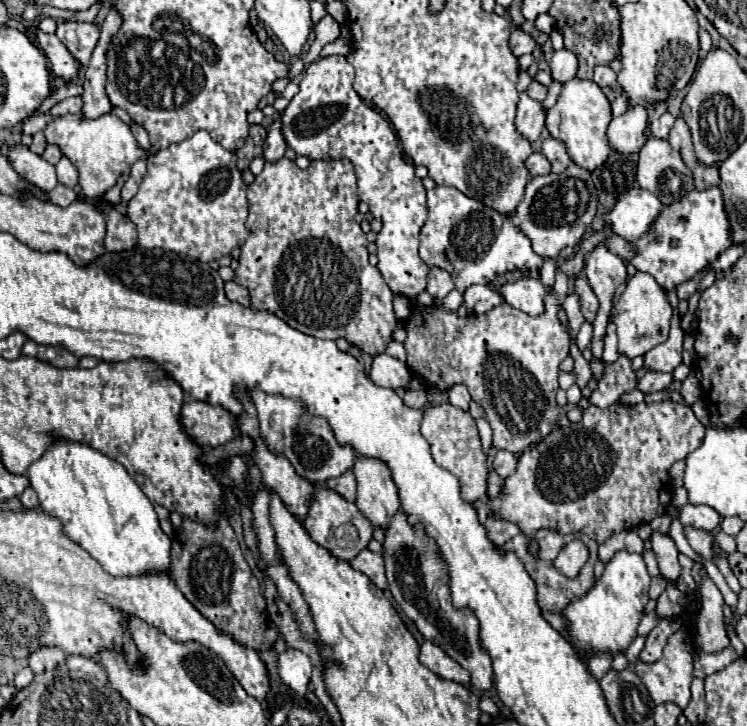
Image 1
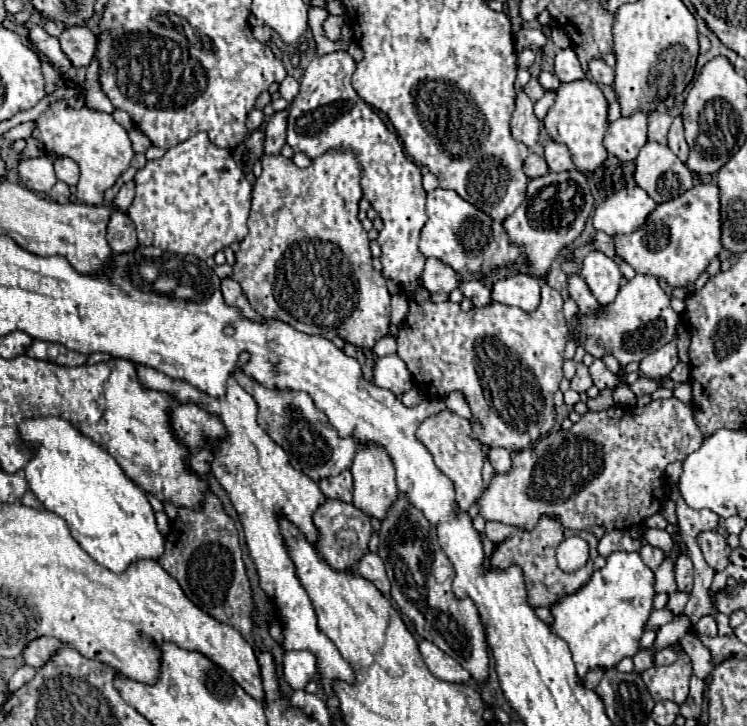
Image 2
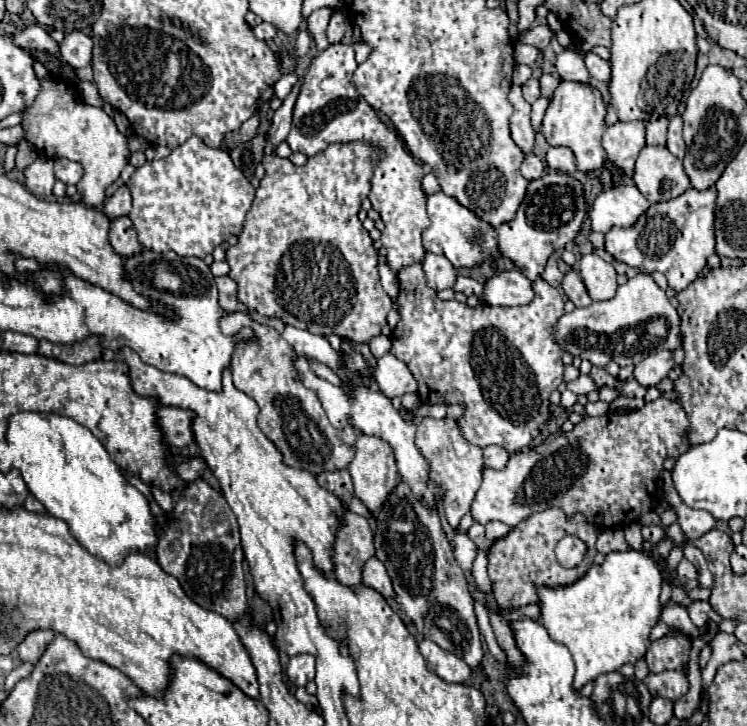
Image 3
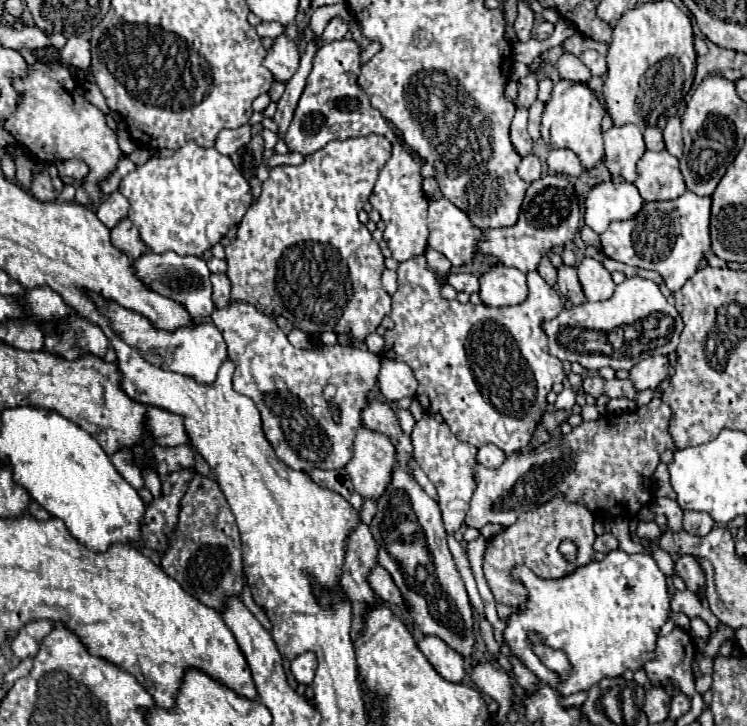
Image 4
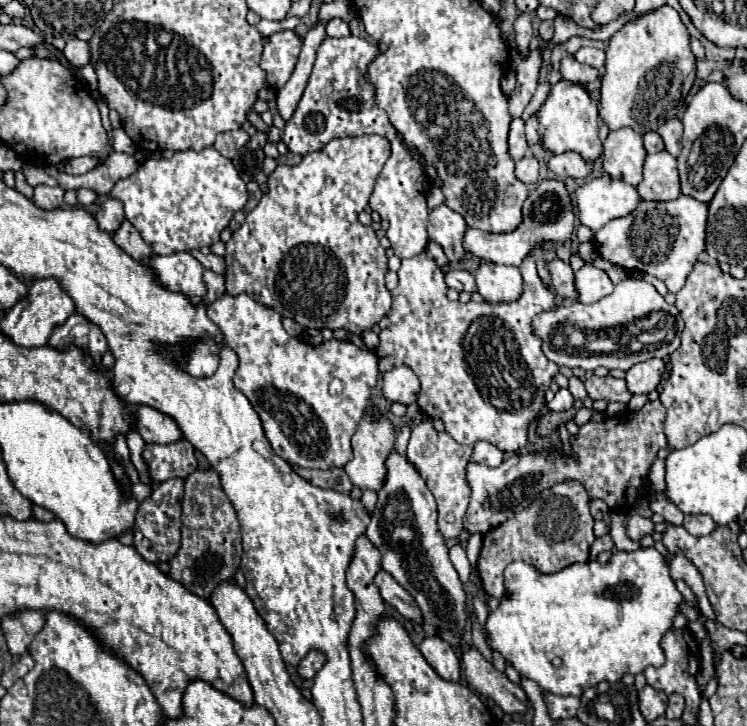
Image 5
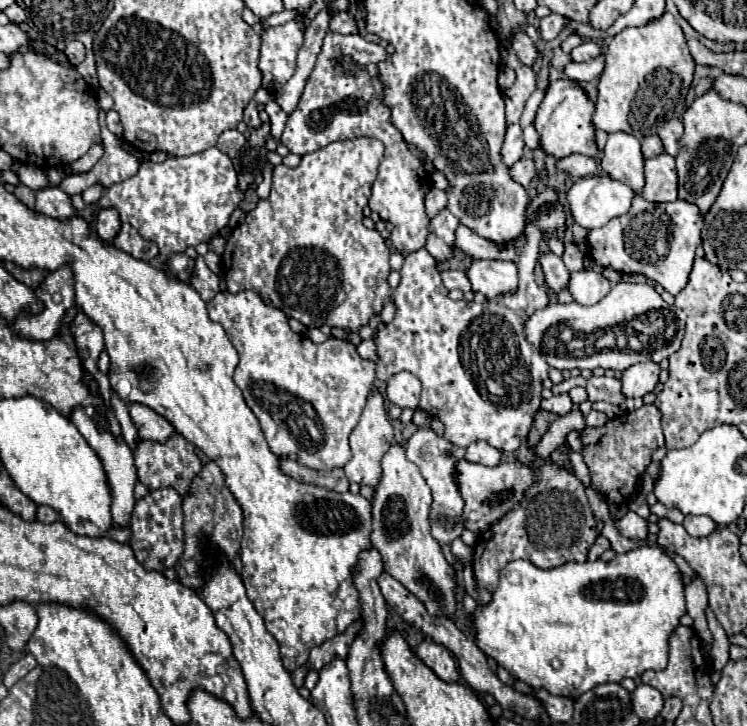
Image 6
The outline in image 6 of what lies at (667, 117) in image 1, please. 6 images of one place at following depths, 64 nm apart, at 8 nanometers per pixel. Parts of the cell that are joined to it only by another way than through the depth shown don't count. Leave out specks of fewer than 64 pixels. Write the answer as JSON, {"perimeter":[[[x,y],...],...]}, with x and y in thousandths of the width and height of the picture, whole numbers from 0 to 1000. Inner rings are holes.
{"perimeter":[[[867,187],[867,190],[859,193],[859,212],[862,212],[865,220],[876,218],[876,215],[881,215],[886,209],[889,209],[889,204],[886,204],[886,196],[884,196],[881,187]]]}

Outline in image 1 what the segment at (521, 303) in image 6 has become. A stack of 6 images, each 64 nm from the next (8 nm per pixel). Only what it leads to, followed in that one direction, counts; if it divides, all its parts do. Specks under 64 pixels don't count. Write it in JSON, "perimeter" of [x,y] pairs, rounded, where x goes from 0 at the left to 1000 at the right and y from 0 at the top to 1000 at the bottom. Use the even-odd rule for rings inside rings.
{"perimeter":[[[739,399],[731,405],[726,435],[710,435],[680,419],[669,419],[656,430],[632,433],[632,444],[627,444],[627,438],[616,438],[613,430],[592,421],[554,416],[552,433],[544,441],[544,501],[552,515],[562,518],[570,534],[600,537],[621,529],[659,587],[661,617],[693,625],[731,603],[747,579],[742,545],[750,499],[763,482],[763,463],[747,430],[750,410]]]}

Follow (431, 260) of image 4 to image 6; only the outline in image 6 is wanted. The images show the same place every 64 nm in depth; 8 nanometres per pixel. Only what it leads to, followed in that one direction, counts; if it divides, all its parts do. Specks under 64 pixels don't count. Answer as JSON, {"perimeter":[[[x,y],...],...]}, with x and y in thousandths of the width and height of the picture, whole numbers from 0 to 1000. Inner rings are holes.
{"perimeter":[[[573,320],[570,328],[570,339],[568,339],[584,358],[597,358],[602,350],[602,339],[594,331],[586,331],[586,325],[581,325],[581,320]]]}

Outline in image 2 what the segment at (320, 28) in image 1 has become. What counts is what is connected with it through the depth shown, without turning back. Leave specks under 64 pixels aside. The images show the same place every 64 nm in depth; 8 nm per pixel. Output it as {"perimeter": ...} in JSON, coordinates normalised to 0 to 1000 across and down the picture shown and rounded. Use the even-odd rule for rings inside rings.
{"perimeter":[[[439,22],[434,30],[434,44],[444,58],[455,55],[455,41],[461,36],[461,25],[458,22]]]}

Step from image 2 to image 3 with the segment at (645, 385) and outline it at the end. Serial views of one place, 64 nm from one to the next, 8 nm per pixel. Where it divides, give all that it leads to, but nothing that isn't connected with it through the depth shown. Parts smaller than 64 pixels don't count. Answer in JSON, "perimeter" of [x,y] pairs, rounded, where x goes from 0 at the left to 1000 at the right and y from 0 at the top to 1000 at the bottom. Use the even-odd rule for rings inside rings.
{"perimeter":[[[835,523],[825,534],[830,537],[833,545],[843,545],[843,548],[862,548],[865,543],[865,534],[857,532],[851,523]]]}

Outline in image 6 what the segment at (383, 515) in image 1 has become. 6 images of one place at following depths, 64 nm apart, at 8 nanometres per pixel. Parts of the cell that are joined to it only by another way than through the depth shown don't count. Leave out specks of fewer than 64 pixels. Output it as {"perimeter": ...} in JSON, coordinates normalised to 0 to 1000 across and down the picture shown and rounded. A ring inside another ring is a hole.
{"perimeter":[[[498,537],[495,545],[493,545],[493,554],[490,554],[490,562],[485,565],[485,573],[482,573],[482,581],[477,584],[477,590],[471,592],[469,598],[469,620],[471,620],[471,634],[461,642],[461,650],[463,650],[463,658],[469,664],[477,664],[477,667],[493,667],[493,669],[503,669],[509,664],[509,653],[511,653],[511,645],[509,645],[509,634],[514,628],[514,623],[522,617],[522,612],[527,609],[527,592],[519,581],[519,570],[517,570],[517,562],[514,562],[514,545],[509,543],[509,537]]]}

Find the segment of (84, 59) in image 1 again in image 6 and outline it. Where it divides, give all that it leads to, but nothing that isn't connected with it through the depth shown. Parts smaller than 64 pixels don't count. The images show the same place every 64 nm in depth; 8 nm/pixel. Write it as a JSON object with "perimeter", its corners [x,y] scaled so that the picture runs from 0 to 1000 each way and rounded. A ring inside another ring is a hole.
{"perimeter":[[[91,58],[88,61],[88,77],[91,77],[91,83],[94,83],[94,88],[96,91],[104,91],[110,83],[112,83],[112,74],[115,74],[115,69],[112,69],[112,61],[110,58]]]}

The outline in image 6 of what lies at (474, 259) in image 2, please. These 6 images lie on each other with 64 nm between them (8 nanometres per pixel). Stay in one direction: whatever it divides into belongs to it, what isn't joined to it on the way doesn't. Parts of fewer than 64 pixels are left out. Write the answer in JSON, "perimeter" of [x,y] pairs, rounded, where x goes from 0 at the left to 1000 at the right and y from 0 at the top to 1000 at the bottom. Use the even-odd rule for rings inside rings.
{"perimeter":[[[594,287],[584,300],[576,303],[576,311],[573,311],[573,314],[576,314],[578,320],[584,320],[589,328],[594,328],[594,333],[597,333],[600,339],[605,339],[605,336],[608,336],[608,317],[610,317],[613,309],[616,309],[613,300],[605,298],[605,292],[602,292],[600,287]]]}

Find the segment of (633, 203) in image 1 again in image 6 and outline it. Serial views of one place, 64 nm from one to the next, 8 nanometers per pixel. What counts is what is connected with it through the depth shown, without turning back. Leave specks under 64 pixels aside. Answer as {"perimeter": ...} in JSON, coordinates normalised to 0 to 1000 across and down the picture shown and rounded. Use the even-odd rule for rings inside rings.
{"perimeter":[[[811,240],[803,242],[787,242],[787,245],[776,245],[774,251],[766,253],[766,259],[758,264],[755,275],[758,284],[763,289],[763,298],[768,300],[768,306],[774,306],[779,314],[790,317],[790,314],[803,314],[809,311],[817,300],[833,298],[843,289],[843,278],[849,273],[849,262],[841,253],[833,253],[827,248],[819,248]]]}

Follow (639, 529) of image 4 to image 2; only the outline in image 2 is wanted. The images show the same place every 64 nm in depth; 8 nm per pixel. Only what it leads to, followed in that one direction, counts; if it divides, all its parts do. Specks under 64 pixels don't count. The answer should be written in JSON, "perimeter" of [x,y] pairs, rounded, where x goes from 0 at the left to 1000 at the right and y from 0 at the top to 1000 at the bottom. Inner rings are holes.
{"perimeter":[[[865,727],[865,730],[862,730],[862,741],[865,741],[865,747],[867,747],[867,749],[886,755],[892,763],[897,763],[897,760],[900,760],[900,752],[902,752],[902,749],[900,749],[900,741],[897,741],[897,736],[894,736],[892,730]]]}

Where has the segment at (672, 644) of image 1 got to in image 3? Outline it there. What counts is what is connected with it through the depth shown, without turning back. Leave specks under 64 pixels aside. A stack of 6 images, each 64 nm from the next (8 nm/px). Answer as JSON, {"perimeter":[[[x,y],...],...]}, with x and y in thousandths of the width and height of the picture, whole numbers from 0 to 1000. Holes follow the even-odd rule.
{"perimeter":[[[886,926],[886,928],[867,928],[865,945],[870,948],[873,959],[886,959],[894,964],[908,964],[921,953],[921,934],[913,926]]]}

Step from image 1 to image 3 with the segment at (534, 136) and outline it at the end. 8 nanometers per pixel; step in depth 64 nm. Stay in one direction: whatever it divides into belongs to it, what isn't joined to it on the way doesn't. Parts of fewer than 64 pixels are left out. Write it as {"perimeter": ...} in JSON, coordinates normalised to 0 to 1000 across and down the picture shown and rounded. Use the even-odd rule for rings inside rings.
{"perimeter":[[[691,116],[683,121],[683,143],[688,146],[688,157],[683,163],[685,193],[693,198],[693,204],[699,204],[701,212],[707,212],[715,201],[715,182],[710,174],[710,143],[699,135],[696,118]]]}

